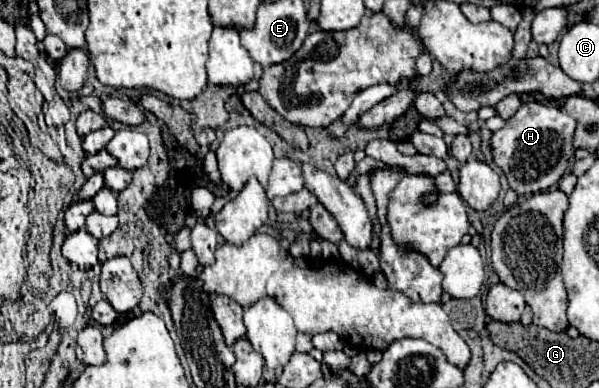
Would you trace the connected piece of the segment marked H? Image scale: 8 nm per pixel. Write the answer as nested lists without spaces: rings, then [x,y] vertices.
[[[526,103],[518,113],[506,121],[504,129],[492,135],[492,157],[494,163],[506,173],[510,187],[518,193],[546,191],[566,171],[572,157],[572,137],[576,121],[558,107],[542,103]]]

